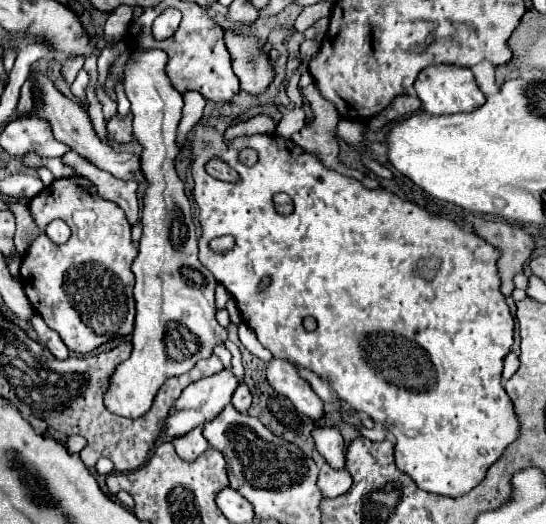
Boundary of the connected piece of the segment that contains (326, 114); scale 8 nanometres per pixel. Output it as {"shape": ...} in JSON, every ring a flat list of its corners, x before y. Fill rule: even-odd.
{"shape":[[309,84,303,90,303,96,309,100,313,120,303,130,293,134,291,140,301,148,305,148,307,152,315,152,327,168,333,168,343,176,351,176,367,188,377,188,379,186,377,178,371,178,359,170,351,170,339,162,339,138,337,138,339,114,327,100,323,100,323,96,319,96,317,86]]}

